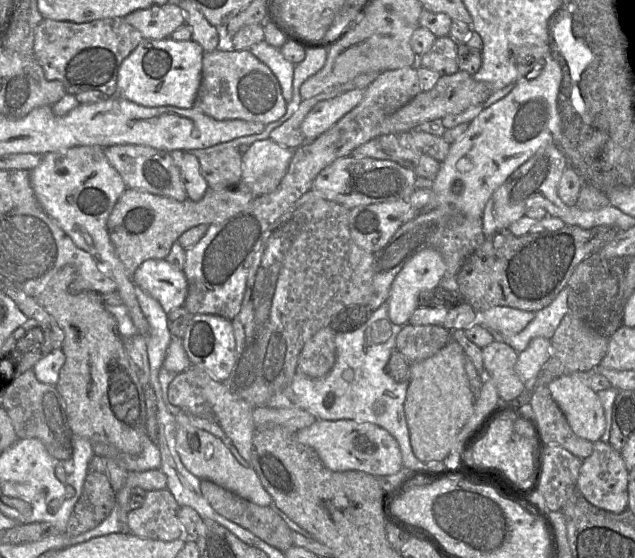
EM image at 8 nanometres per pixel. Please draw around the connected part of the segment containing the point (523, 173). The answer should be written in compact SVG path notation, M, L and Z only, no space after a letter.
M555 145L540 148L532 157L518 167L490 196L486 203L482 226L485 237L509 226L524 216L531 207L542 207L548 215L560 218L567 211L558 196L557 188L568 161L562 150Z

